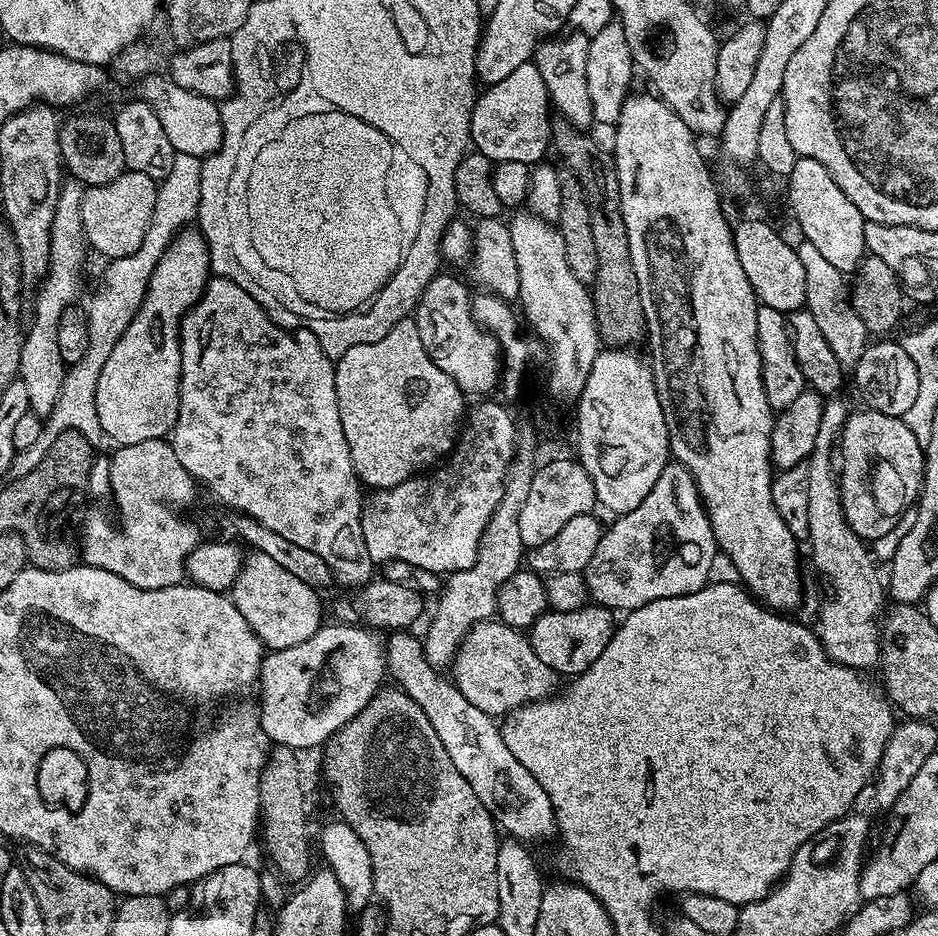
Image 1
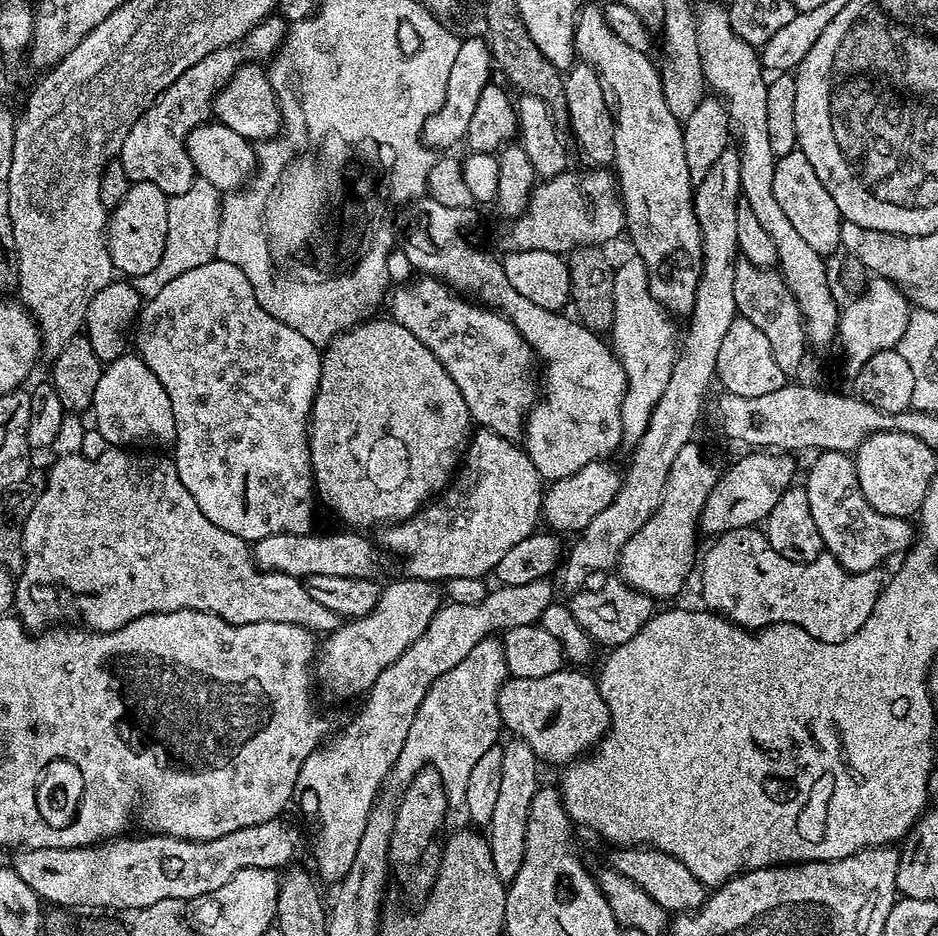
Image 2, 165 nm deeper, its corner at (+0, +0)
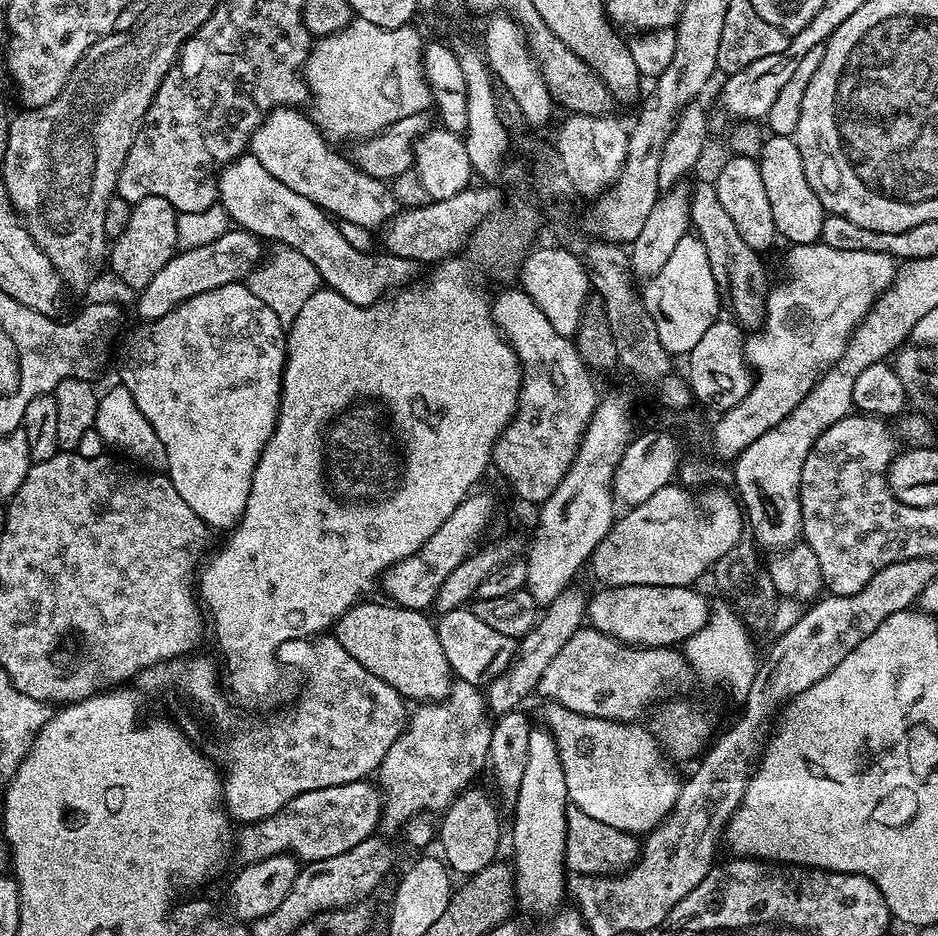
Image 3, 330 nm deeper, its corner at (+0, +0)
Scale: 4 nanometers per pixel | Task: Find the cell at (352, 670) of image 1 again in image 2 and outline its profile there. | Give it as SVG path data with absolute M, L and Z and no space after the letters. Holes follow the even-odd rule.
M399 579L381 587L380 597L373 612L349 619L323 637L322 647L317 651L314 661L314 680L330 695L363 697L368 689L374 686L374 682L378 682L378 674L382 674L382 670L386 670L386 666L398 659L411 644L418 642L418 638L422 638L422 630L430 626L430 618L434 618L442 603L441 585L431 580Z

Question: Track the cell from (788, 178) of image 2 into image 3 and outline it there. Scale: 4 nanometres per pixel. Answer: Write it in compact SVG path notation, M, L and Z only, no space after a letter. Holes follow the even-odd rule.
M769 135L760 145L758 163L762 174L762 183L766 185L766 198L770 198L770 211L774 213L774 226L777 233L783 239L785 236L789 245L817 243L822 234L822 222L826 213L818 194L814 194L810 182L806 180L806 170L802 170L802 154L798 154L795 139L790 136Z

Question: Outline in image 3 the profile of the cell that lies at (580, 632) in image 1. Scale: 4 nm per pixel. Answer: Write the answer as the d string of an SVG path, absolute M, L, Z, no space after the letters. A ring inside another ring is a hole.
M471 607L455 608L443 613L439 619L435 621L435 626L438 640L442 642L442 654L446 654L446 662L450 662L453 673L463 683L487 686L512 665L517 641L486 626L486 622L478 618Z

